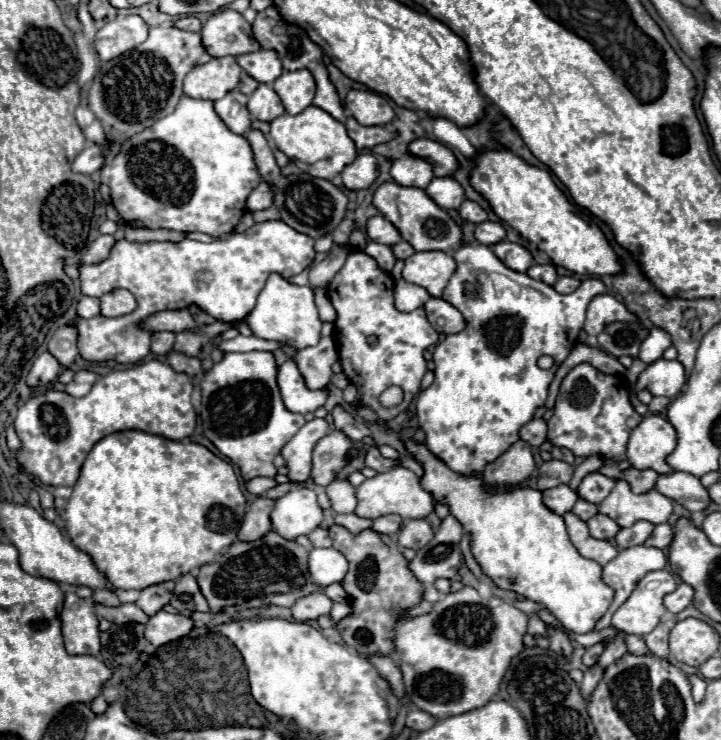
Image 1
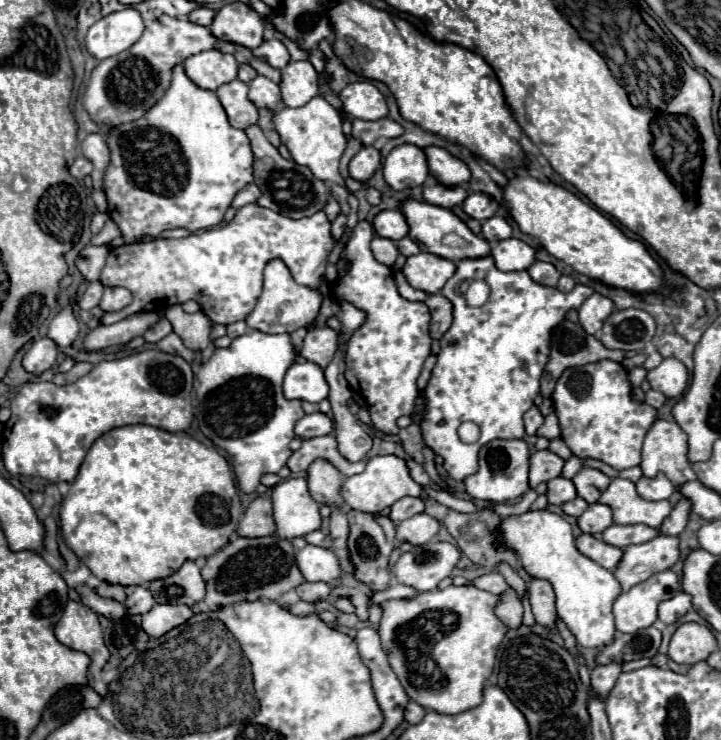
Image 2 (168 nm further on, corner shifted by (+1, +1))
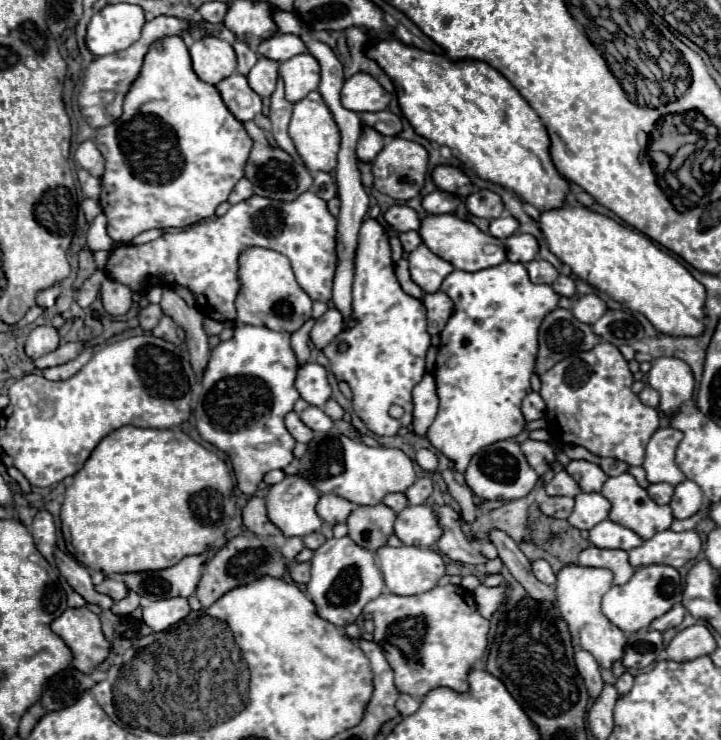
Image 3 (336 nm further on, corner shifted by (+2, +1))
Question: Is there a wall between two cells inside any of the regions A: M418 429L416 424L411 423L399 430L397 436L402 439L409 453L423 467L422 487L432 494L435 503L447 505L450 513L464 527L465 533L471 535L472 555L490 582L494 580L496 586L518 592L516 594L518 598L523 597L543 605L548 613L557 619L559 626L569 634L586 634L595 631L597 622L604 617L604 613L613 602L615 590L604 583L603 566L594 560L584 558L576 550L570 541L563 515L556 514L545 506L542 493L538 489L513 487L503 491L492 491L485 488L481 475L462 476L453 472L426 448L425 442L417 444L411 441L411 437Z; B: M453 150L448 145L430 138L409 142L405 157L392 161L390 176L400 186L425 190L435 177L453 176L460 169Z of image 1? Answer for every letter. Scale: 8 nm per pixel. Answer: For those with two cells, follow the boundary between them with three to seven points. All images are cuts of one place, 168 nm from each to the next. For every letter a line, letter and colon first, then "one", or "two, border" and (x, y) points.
A: one
B: two, border (407, 153), (425, 159), (431, 166), (435, 176)

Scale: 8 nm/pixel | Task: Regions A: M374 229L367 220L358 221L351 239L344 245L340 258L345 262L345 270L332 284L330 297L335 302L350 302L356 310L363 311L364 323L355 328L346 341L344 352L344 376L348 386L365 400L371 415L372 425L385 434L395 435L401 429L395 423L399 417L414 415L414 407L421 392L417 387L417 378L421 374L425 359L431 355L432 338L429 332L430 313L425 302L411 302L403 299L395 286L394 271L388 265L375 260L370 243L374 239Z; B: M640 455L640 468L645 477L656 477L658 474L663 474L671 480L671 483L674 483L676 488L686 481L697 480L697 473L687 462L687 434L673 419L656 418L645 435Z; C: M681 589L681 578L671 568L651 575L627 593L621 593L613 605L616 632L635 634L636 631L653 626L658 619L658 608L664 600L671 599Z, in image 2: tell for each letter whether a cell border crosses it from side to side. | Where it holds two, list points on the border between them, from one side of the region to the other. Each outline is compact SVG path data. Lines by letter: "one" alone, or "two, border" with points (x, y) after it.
A: one
B: one
C: one

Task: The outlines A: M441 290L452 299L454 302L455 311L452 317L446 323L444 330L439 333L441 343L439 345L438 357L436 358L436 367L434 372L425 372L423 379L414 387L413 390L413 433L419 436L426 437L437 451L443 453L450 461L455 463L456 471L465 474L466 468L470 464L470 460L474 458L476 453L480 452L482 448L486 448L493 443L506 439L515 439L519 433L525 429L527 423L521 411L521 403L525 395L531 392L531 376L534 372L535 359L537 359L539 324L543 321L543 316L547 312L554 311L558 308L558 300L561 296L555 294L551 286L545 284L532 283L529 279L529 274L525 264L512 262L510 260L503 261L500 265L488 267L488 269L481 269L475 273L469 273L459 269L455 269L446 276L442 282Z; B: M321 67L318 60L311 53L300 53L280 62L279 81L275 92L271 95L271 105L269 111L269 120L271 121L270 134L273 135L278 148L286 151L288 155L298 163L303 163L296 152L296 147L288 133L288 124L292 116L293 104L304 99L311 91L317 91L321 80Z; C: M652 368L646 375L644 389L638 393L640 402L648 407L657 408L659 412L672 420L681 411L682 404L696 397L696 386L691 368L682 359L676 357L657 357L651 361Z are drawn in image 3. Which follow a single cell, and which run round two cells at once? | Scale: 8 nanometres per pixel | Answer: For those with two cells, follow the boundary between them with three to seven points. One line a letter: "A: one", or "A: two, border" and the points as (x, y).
A: two, border (433, 372), (438, 405), (433, 421), (427, 427), (426, 436)
B: two, border (279, 78), (284, 85), (285, 98), (292, 104)
C: two, border (646, 384), (649, 384), (659, 395), (657, 408)

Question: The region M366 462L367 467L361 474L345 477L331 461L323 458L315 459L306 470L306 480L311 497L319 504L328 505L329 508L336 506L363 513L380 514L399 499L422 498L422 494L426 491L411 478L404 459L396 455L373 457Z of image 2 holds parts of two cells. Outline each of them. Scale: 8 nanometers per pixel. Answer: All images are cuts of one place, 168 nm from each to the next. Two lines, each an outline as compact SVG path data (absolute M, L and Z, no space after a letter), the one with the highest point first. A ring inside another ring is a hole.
M396 455L373 457L366 460L367 467L359 475L346 477L342 485L342 499L347 509L363 513L380 514L393 503L406 497L422 498L426 489L411 478L409 468L404 459Z
M318 458L306 470L311 497L319 504L345 508L342 499L342 485L346 477L327 459Z

